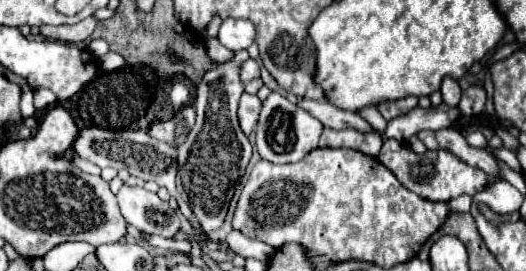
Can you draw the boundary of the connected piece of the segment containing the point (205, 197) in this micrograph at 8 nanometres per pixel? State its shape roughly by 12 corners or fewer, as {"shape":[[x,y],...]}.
{"shape":[[247,52],[203,76],[177,190],[205,232],[251,160],[237,122]]}

